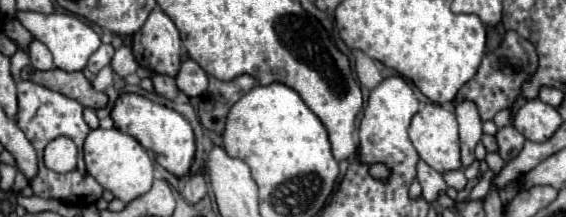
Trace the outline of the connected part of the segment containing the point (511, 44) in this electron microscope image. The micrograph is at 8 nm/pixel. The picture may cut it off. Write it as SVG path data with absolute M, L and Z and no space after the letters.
M509 30L503 38L503 42L499 44L499 48L495 48L493 52L487 52L485 58L481 60L481 66L477 70L477 74L457 92L457 98L455 102L463 102L463 100L471 100L477 110L479 110L479 116L481 120L493 120L493 116L499 112L499 110L505 110L505 108L511 108L511 104L517 100L517 96L521 94L521 88L523 84L533 76L533 72L537 70L537 54L535 54L535 48L531 44L525 42L523 46L523 40L517 32Z

